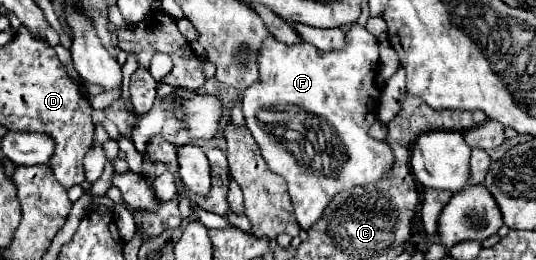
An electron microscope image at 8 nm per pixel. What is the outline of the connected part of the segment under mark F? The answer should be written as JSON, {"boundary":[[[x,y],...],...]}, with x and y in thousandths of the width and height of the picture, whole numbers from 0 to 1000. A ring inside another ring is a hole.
{"boundary":[[[659,96],[644,127],[644,181],[632,196],[595,196],[591,181],[562,158],[562,165],[524,165],[509,142],[494,142],[487,158],[483,196],[483,304],[468,335],[461,335],[453,365],[453,435],[465,504],[472,512],[487,596],[502,650],[524,681],[532,681],[539,712],[539,758],[547,781],[550,835],[562,881],[591,858],[610,796],[610,781],[625,758],[625,742],[685,712],[707,696],[733,627],[733,581],[718,542],[700,542],[688,527],[688,488],[703,465],[700,404],[707,396],[707,342],[700,327],[700,281],[707,250],[707,158],[677,104]],[[580,442],[580,488],[573,488],[569,450]]]}

